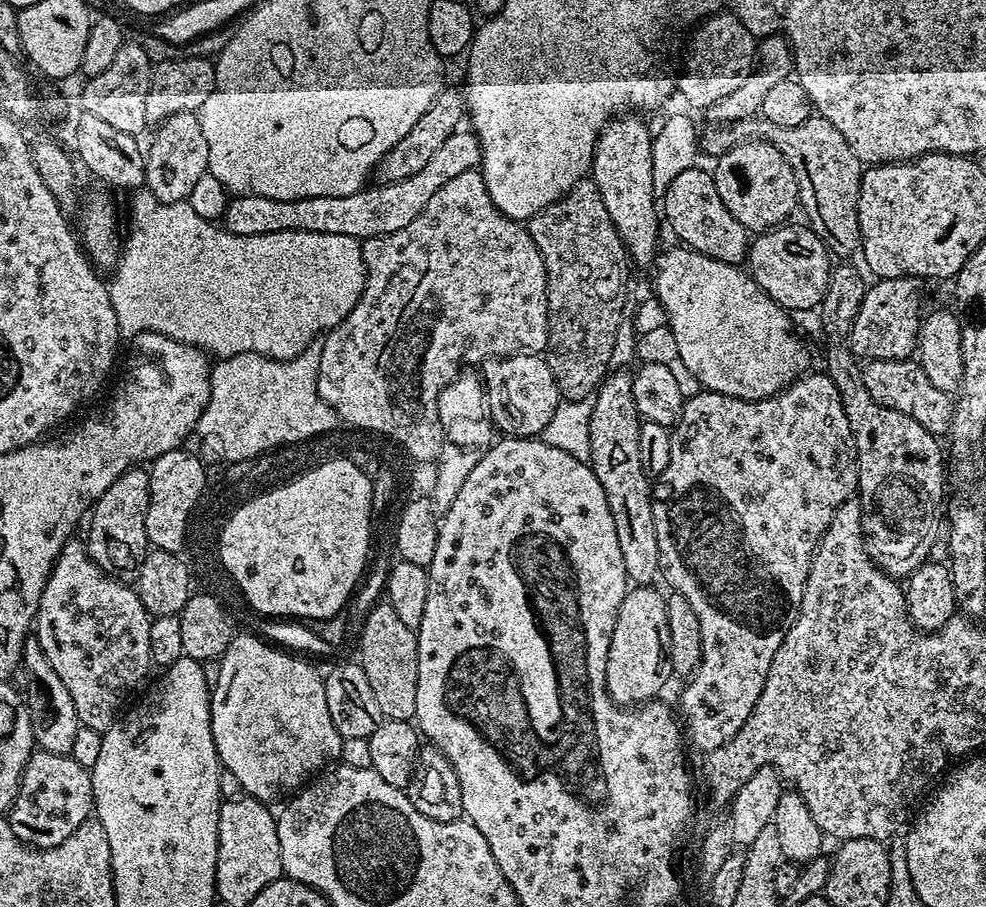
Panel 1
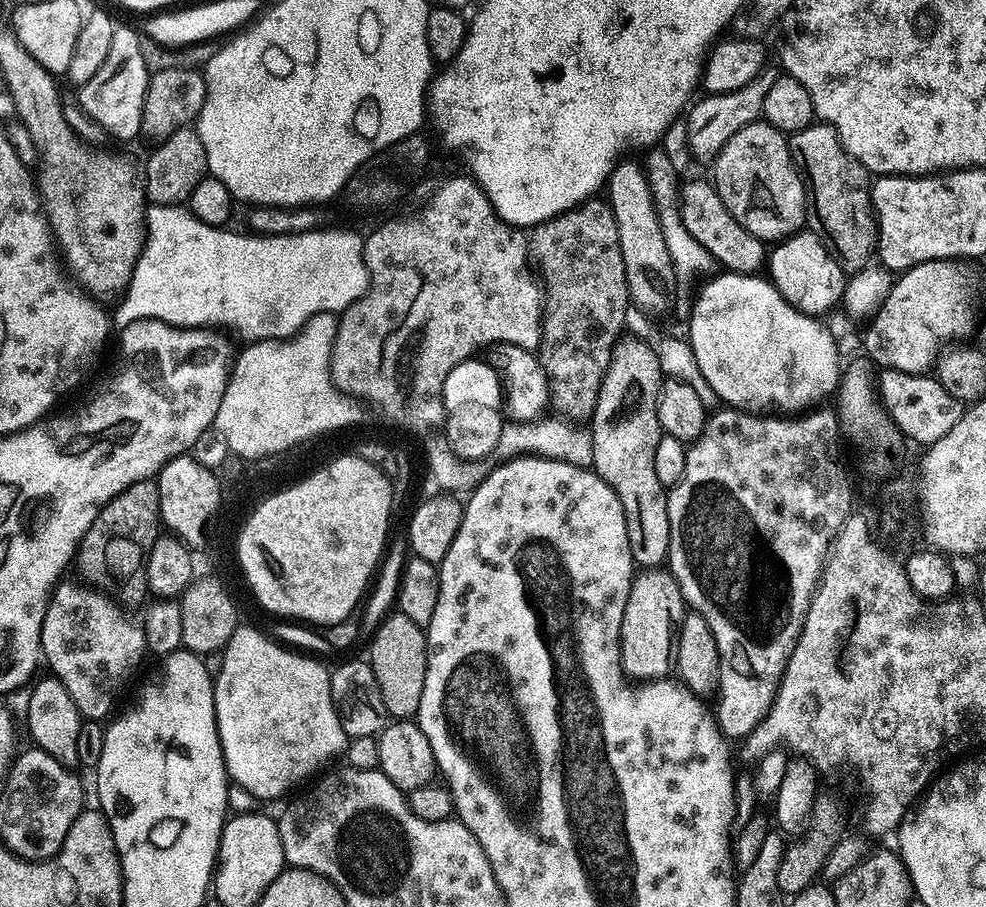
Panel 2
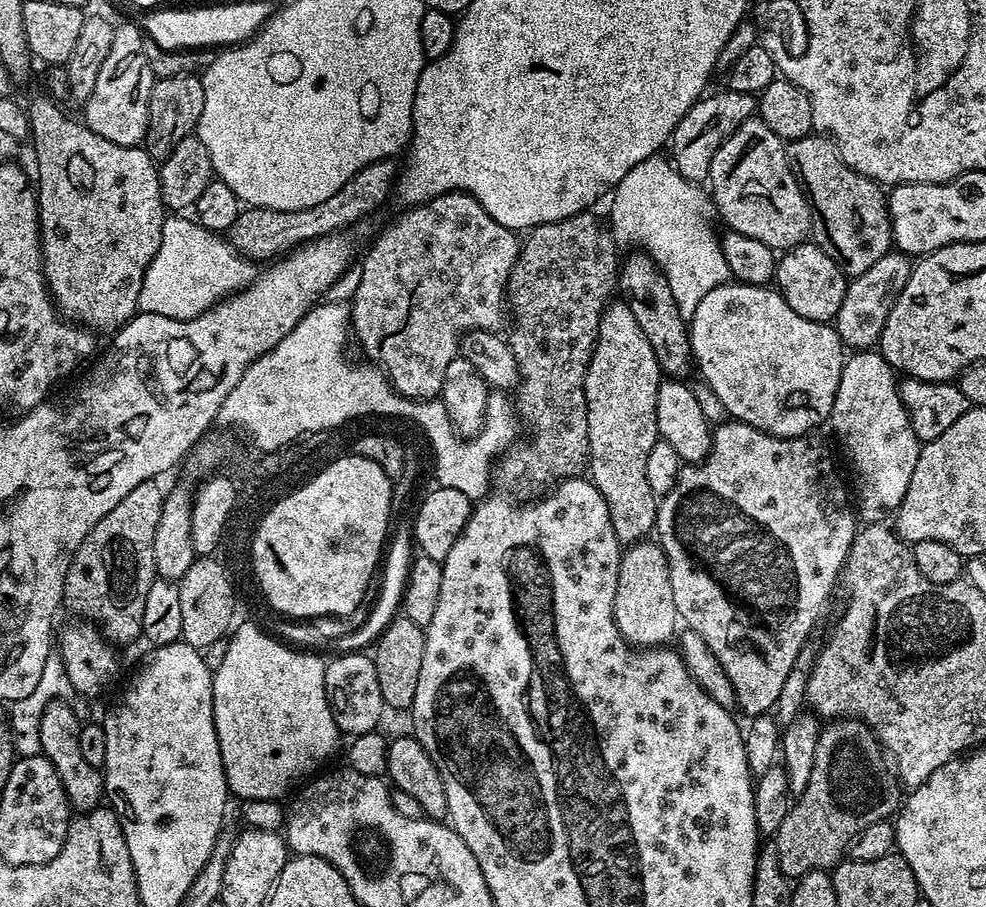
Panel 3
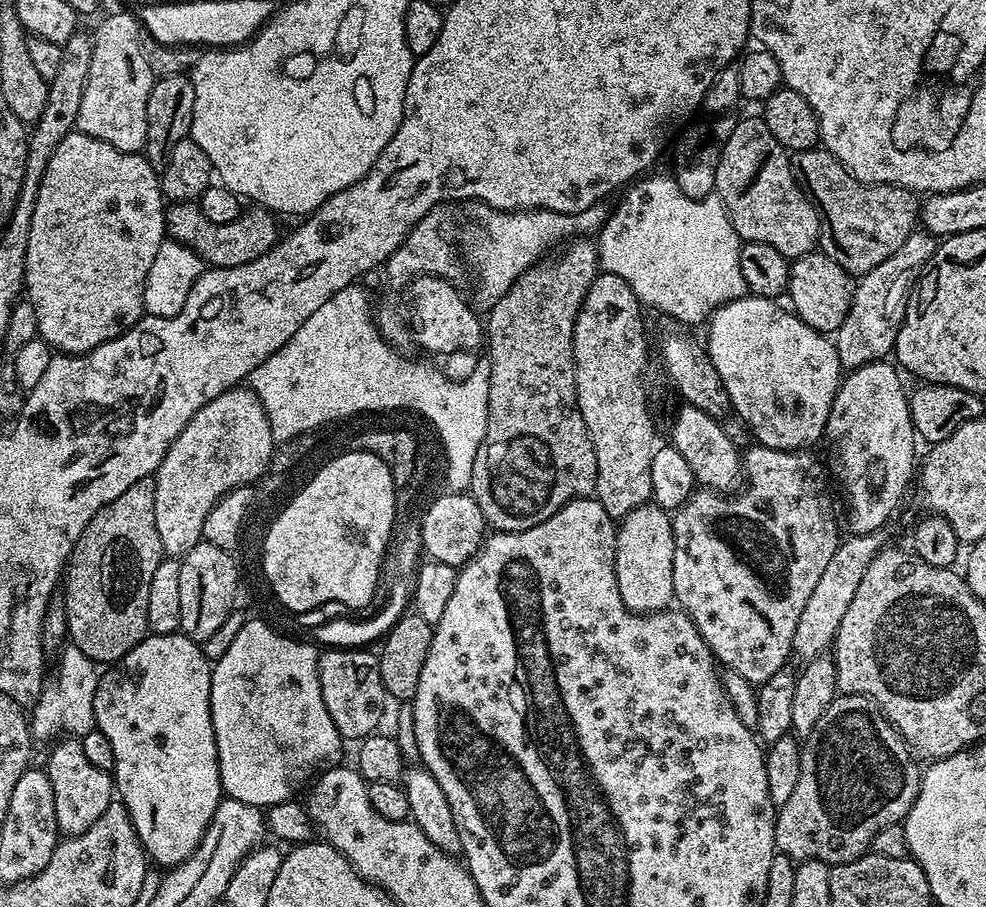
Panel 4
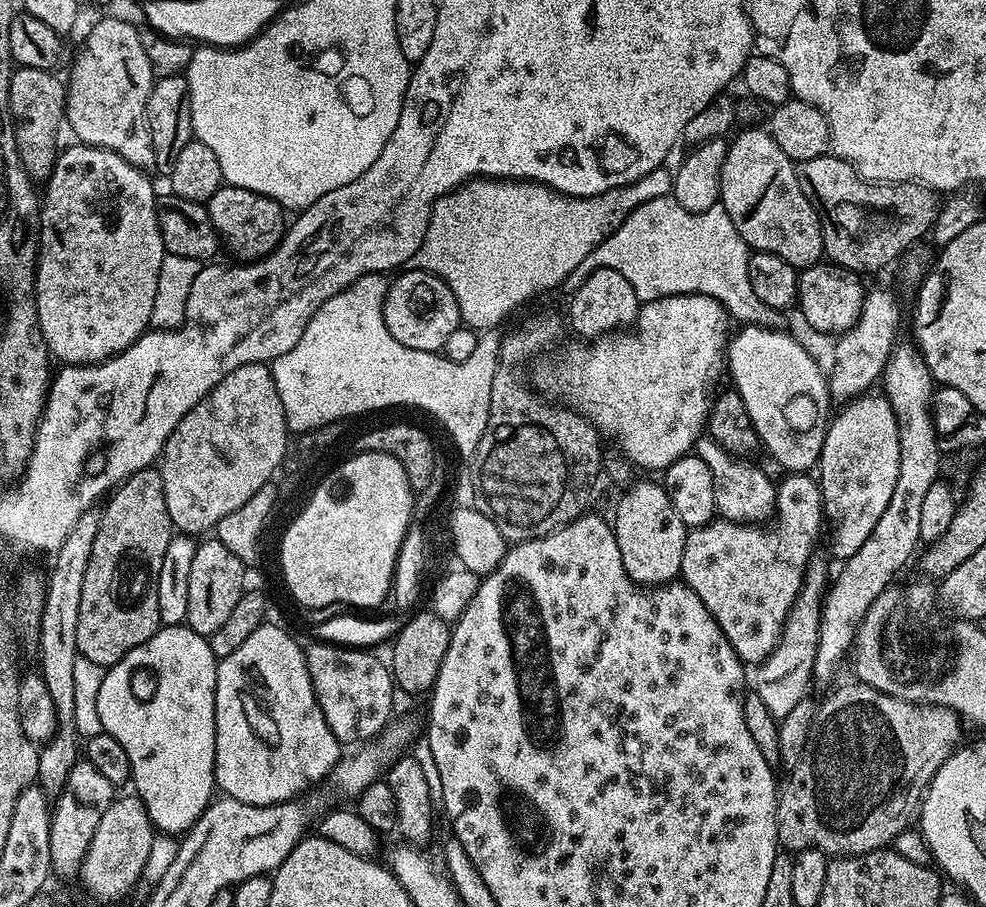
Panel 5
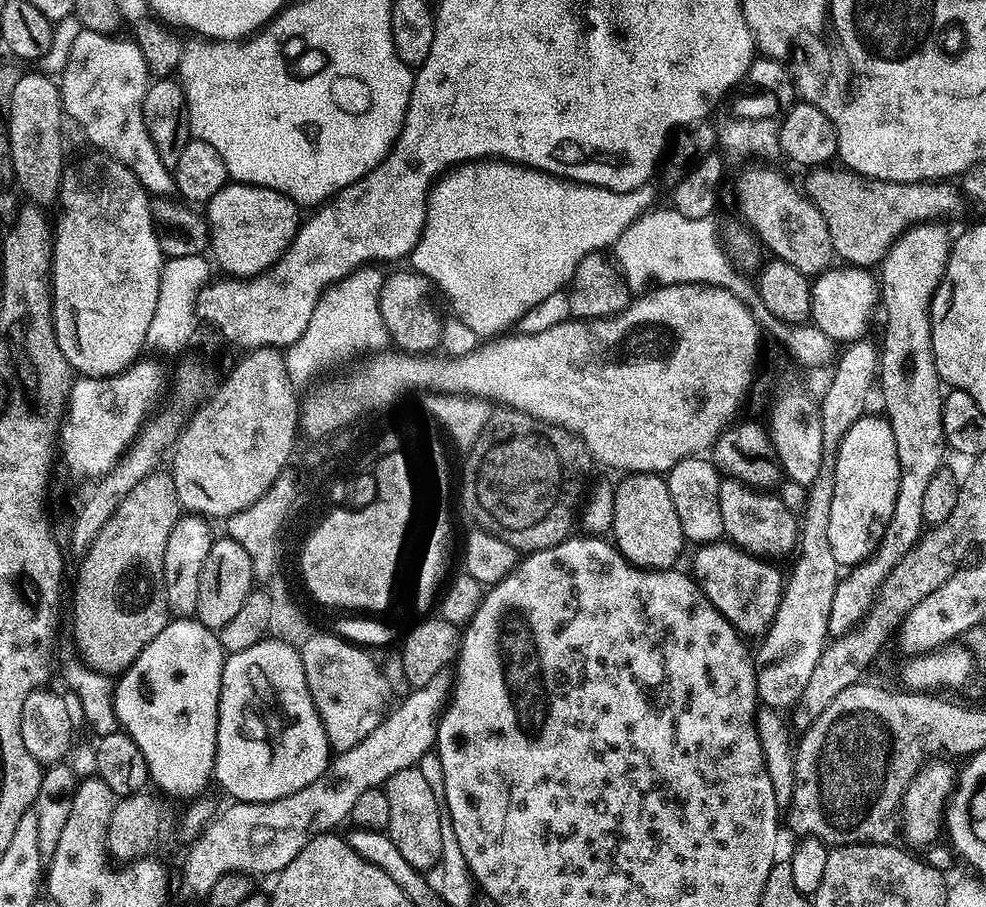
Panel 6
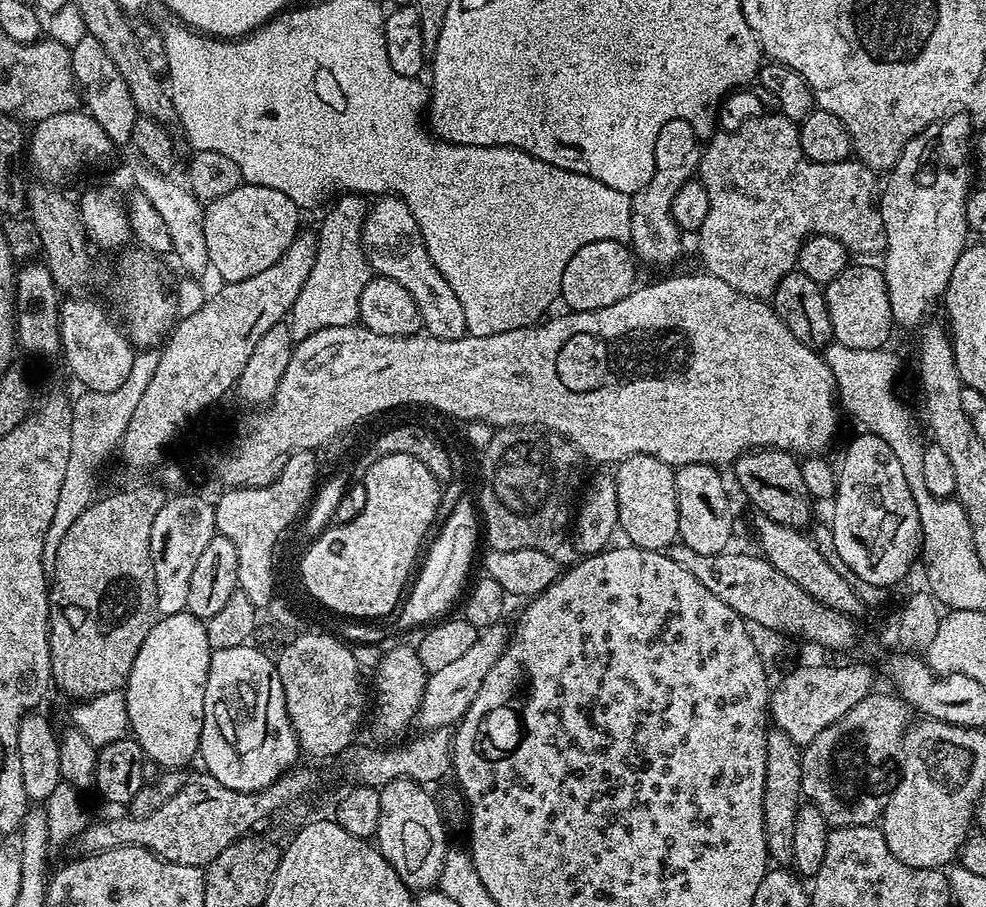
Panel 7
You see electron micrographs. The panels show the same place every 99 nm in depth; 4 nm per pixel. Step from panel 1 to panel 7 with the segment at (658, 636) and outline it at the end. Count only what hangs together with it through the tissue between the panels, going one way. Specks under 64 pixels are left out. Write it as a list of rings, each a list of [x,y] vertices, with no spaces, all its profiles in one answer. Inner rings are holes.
[[[638,454],[615,465],[616,489],[618,490],[618,528],[629,545],[659,552],[677,543],[678,506],[676,505],[676,473],[673,465],[653,456]]]

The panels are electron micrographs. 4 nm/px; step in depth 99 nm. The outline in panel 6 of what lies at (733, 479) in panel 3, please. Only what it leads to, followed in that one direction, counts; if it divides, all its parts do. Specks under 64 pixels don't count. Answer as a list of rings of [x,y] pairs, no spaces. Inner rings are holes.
[[[728,542],[702,544],[695,551],[690,572],[713,606],[745,637],[767,632],[784,597],[785,577],[772,565],[775,563]]]

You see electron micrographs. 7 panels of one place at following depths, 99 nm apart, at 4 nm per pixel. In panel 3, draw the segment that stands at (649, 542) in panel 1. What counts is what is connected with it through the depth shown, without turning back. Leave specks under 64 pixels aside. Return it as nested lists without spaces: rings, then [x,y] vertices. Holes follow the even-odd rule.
[[[626,302],[616,303],[609,303],[602,314],[596,349],[592,352],[584,375],[584,397],[588,407],[588,468],[592,483],[610,510],[614,534],[620,539],[621,545],[631,546],[645,539],[656,527],[658,497],[650,490],[650,482],[646,482],[646,458],[650,458],[650,450],[654,450],[658,439],[656,399],[662,373],[658,358],[646,334],[642,334],[642,326],[638,326],[630,306]]]

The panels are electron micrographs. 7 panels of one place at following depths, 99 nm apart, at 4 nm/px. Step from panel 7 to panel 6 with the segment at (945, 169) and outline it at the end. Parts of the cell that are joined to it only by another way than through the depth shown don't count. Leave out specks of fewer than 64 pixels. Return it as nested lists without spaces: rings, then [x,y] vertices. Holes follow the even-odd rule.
[[[923,222],[911,225],[892,244],[878,268],[878,287],[882,297],[882,316],[884,312],[884,341],[879,341],[880,366],[878,369],[878,396],[884,399],[883,415],[890,422],[890,430],[894,430],[894,446],[898,446],[898,466],[900,481],[898,482],[898,502],[894,502],[894,514],[886,526],[884,536],[875,552],[862,563],[855,565],[849,574],[841,575],[838,586],[834,590],[834,606],[830,610],[828,623],[829,637],[835,638],[846,634],[866,613],[876,598],[876,591],[882,586],[886,574],[898,566],[898,562],[909,552],[922,535],[925,527],[922,518],[922,498],[926,494],[926,485],[930,478],[945,463],[946,441],[942,426],[942,410],[945,393],[940,392],[942,381],[934,366],[934,350],[932,349],[932,295],[940,285],[942,274],[948,265],[948,249],[950,235],[940,222]]]

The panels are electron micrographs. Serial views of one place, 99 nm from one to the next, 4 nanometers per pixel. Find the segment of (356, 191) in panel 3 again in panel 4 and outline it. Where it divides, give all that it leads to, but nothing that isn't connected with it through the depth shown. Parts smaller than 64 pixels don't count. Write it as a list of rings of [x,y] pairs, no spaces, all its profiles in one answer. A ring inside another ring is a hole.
[[[178,200],[169,203],[164,210],[164,231],[171,239],[176,240],[182,246],[186,246],[190,250],[194,250],[194,254],[198,254],[205,265],[213,268],[233,268],[234,266],[246,266],[250,262],[254,262],[254,258],[262,258],[262,254],[266,254],[281,239],[282,231],[276,225],[277,217],[269,212],[267,208],[259,206],[248,206],[241,211],[237,220],[231,220],[223,224],[222,222],[210,222],[210,218],[206,218],[206,214],[200,209],[199,203],[189,202],[186,200]]]

